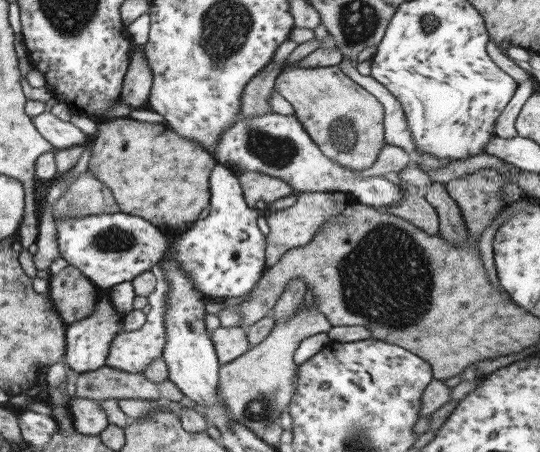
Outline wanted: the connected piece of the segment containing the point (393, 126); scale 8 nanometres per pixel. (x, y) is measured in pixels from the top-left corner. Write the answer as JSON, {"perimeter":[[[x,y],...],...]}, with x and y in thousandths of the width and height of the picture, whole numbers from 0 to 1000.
{"perimeter":[[[648,135],[628,139],[628,153],[646,175],[652,175],[661,188],[667,188],[676,201],[698,217],[698,223],[709,239],[707,279],[711,285],[711,316],[743,325],[750,338],[763,343],[767,338],[765,308],[756,283],[750,252],[746,250],[741,223],[731,219],[717,197],[694,179],[687,168],[672,168],[657,155],[661,137]]]}

